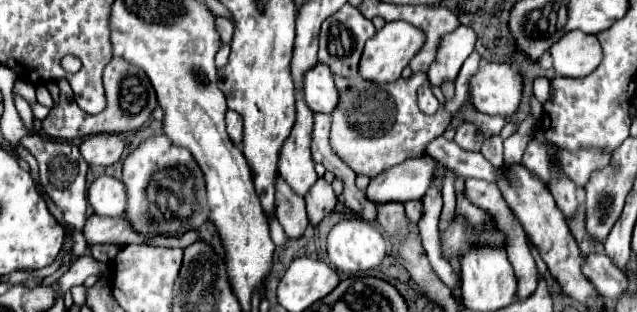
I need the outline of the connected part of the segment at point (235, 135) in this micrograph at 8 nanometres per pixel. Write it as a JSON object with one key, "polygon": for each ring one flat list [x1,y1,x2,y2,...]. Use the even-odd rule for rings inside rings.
{"polygon":[[234,110,226,112,226,130,230,140,240,148,242,146,242,118]]}

